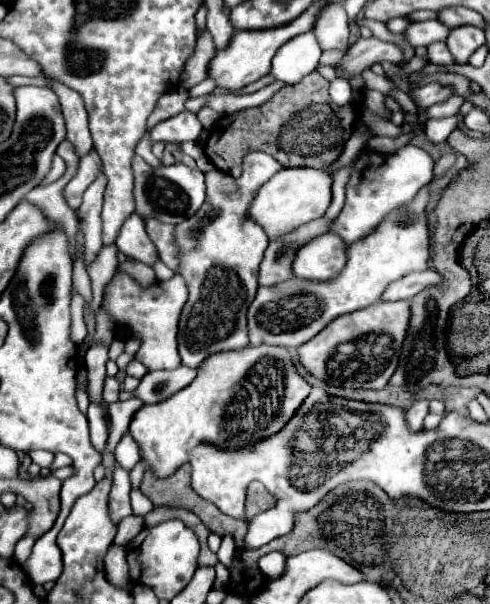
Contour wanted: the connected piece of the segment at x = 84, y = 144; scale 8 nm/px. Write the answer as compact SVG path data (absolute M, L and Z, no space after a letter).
M52 80L50 88L56 92L56 96L60 98L60 104L62 104L62 112L64 112L64 120L66 120L66 140L74 142L74 148L80 156L88 154L92 148L92 138L90 138L90 130L88 130L88 114L86 114L82 96L76 90L62 86L62 82Z

